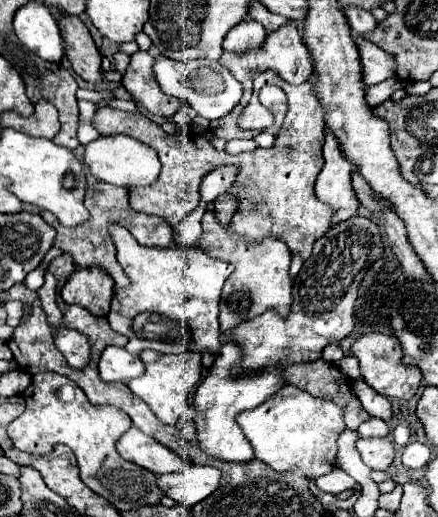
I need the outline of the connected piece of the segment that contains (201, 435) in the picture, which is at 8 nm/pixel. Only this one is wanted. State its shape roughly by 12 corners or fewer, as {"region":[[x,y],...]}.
{"region":[[223,344],[195,392],[197,440],[223,462],[251,462],[235,416],[287,382],[283,370],[229,378]]}

